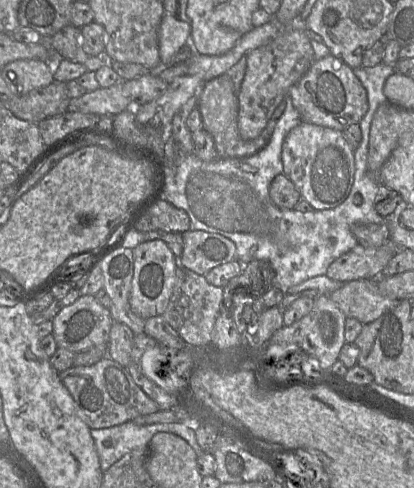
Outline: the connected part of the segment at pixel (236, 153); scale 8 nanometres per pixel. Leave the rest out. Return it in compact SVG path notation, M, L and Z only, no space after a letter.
M223 74L203 83L198 93L198 109L201 113L203 127L214 139L219 158L244 158L262 150L270 141L275 125L286 108L285 100L273 112L261 134L251 141L244 141L238 131L238 95L233 81Z

